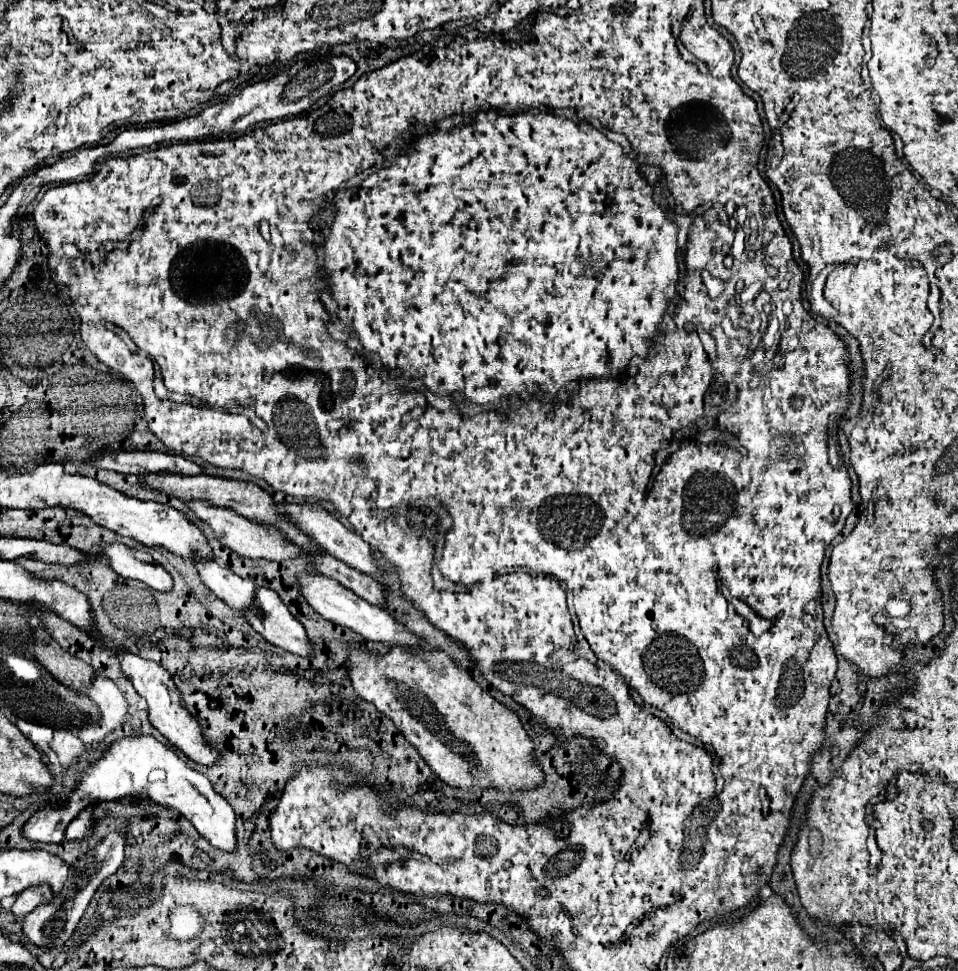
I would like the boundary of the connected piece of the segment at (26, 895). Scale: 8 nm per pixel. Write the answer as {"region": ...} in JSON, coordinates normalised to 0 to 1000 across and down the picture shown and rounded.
{"region":[[[27,915],[15,929],[15,933],[10,935],[10,939],[17,945],[23,945],[31,939],[35,939],[40,933],[50,931],[54,927],[54,919],[50,919],[50,915]]]}

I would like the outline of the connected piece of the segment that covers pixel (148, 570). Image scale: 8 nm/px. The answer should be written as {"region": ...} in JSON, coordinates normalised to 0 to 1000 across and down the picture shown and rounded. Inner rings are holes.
{"region":[[[106,560],[115,585],[127,595],[140,595],[165,610],[180,608],[180,593],[159,577],[154,568],[138,566],[132,560]]]}

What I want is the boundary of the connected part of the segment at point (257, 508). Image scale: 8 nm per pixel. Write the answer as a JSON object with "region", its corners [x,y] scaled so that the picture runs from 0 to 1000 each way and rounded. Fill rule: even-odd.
{"region":[[[152,488],[150,490],[150,501],[154,501],[157,505],[165,505],[177,511],[184,511],[192,517],[200,517],[200,515],[215,515],[217,519],[230,521],[230,523],[242,523],[244,527],[257,531],[259,536],[269,536],[269,538],[280,538],[284,542],[288,542],[290,546],[294,546],[303,556],[307,556],[309,560],[317,562],[324,560],[322,552],[317,552],[309,542],[299,540],[299,536],[292,531],[292,527],[288,525],[286,515],[282,513],[280,507],[276,507],[273,503],[269,503],[265,496],[253,496],[253,494],[236,494],[236,492],[221,492],[221,490],[184,490],[184,488]]]}

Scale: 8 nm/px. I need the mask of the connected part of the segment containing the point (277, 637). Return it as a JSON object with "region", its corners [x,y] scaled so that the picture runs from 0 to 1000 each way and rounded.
{"region":[[[269,606],[265,622],[255,630],[255,634],[282,663],[319,678],[328,674],[328,663],[322,659],[317,645],[282,606]]]}

